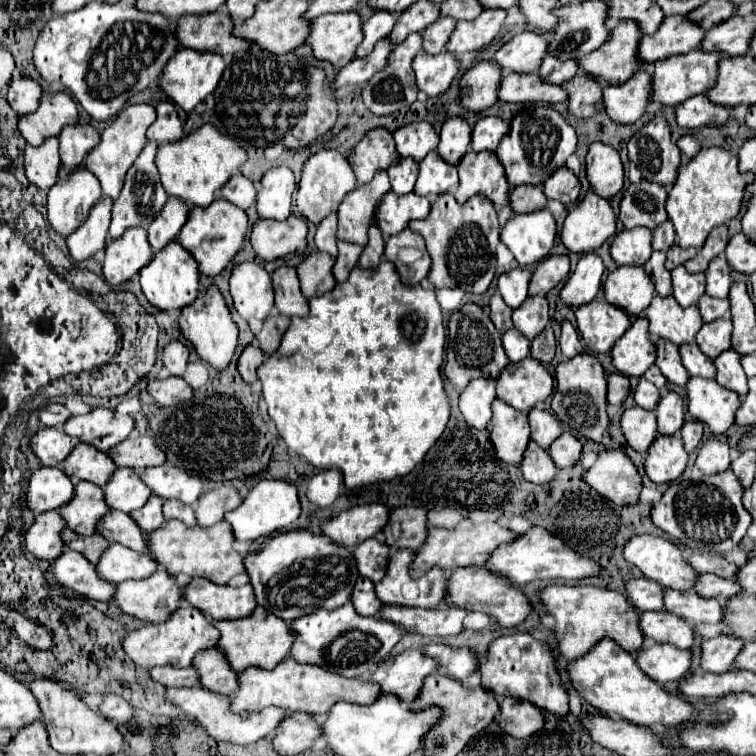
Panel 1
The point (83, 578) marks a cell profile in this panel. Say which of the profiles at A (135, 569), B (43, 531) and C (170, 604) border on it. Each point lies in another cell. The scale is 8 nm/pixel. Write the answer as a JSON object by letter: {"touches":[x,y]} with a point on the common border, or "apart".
{"A":{"touches":[101,577]},"B":{"touches":[58,554]},"C":{"touches":[113,593]}}

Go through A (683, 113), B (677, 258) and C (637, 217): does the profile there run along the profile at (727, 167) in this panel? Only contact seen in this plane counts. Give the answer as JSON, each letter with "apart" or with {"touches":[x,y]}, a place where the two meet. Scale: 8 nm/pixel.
{"A":"apart","B":{"touches":[687,247]},"C":{"touches":[665,203]}}

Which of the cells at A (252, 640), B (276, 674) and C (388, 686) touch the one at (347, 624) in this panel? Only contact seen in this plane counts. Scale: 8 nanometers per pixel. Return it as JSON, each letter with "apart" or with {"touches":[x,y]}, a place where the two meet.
{"A":{"touches":[293,638]},"B":{"touches":[325,669]},"C":{"touches":[382,660]}}

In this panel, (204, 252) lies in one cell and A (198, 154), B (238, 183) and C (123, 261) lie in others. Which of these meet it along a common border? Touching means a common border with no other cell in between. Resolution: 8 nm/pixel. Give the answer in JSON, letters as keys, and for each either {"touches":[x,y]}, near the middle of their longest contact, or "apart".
{"A":{"touches":[204,206]},"B":{"touches":[232,203]},"C":"apart"}

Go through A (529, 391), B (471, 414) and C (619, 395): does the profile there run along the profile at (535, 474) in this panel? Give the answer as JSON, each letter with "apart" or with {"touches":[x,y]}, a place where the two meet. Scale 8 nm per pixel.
{"A":"apart","B":"apart","C":"apart"}

